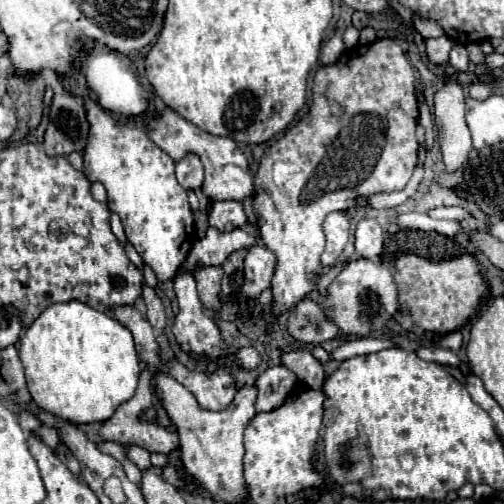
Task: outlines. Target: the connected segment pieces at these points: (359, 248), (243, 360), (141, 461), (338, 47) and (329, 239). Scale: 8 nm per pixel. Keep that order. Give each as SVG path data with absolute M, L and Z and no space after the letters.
M364 217L358 225L356 225L356 233L354 233L356 241L356 257L368 257L368 259L376 259L382 253L382 245L384 245L384 233L382 227L378 225L376 219Z
M242 347L242 349L236 349L234 353L234 359L238 359L238 365L246 371L252 371L260 365L260 353L254 349L254 347Z
M134 445L134 447L126 447L126 451L128 451L128 459L130 459L132 463L136 463L136 467L138 467L140 471L146 471L146 469L152 467L152 463L150 463L150 455L148 455L146 449Z
M336 31L334 37L332 37L330 41L324 43L324 47L322 47L322 55L320 55L320 61L322 61L324 65L330 65L330 63L334 63L334 61L340 57L342 51L344 51L342 31Z
M330 213L324 221L324 235L326 235L326 249L320 257L322 267L330 267L336 263L338 255L342 253L346 241L348 241L348 219L344 217L344 213Z

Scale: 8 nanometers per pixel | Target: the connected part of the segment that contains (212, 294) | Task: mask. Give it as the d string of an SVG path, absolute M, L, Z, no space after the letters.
M200 267L194 277L198 283L198 297L204 307L220 311L220 281L222 281L222 267Z

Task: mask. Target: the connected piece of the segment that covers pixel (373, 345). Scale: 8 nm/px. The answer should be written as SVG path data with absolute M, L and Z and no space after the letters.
M383 337L360 338L348 341L330 353L331 361L343 361L358 355L376 353L382 349L393 347L394 343Z

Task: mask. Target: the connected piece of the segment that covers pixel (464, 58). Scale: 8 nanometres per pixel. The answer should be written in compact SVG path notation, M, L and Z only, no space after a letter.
M454 45L450 51L450 65L458 71L468 71L470 59L468 59L468 51L462 45Z

